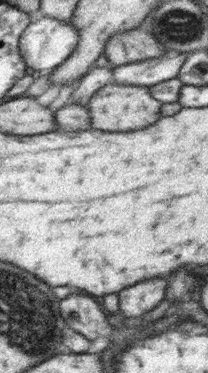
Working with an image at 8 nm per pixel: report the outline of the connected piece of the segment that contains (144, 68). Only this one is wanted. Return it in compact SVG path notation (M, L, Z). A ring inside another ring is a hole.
M190 52L164 55L152 60L133 62L114 68L114 81L122 85L146 85L178 78Z

